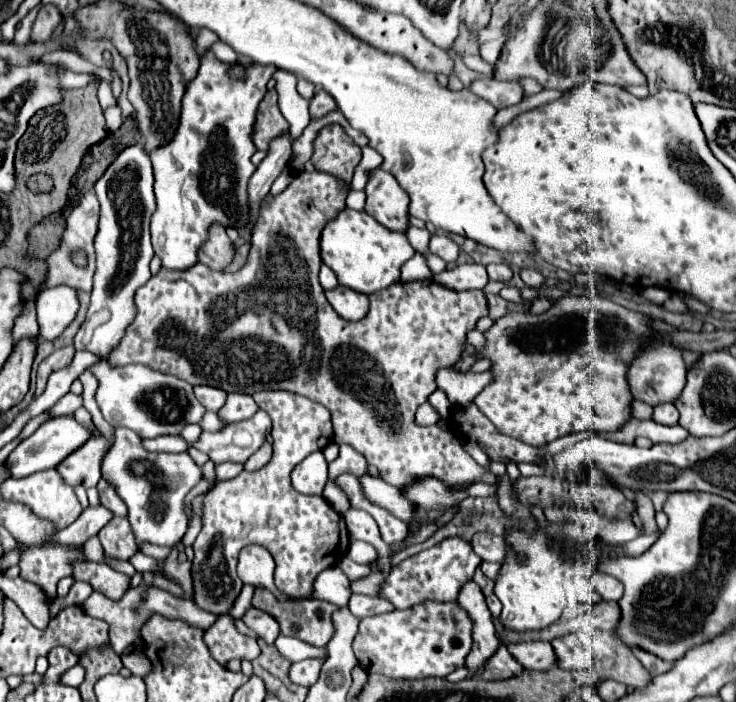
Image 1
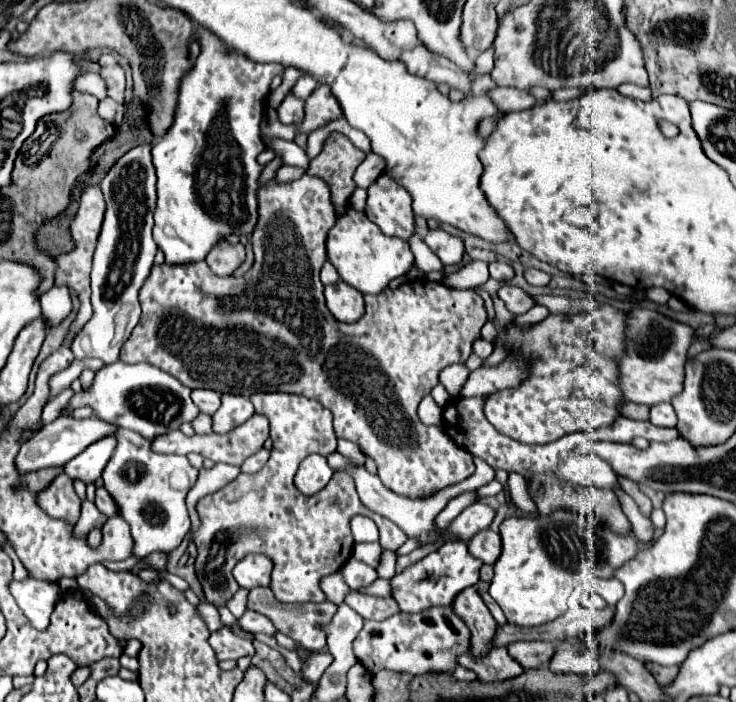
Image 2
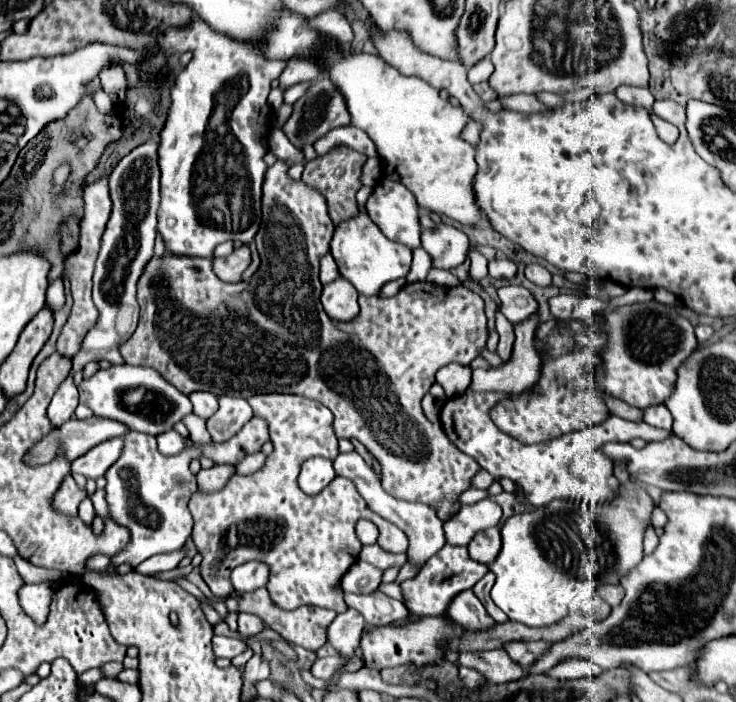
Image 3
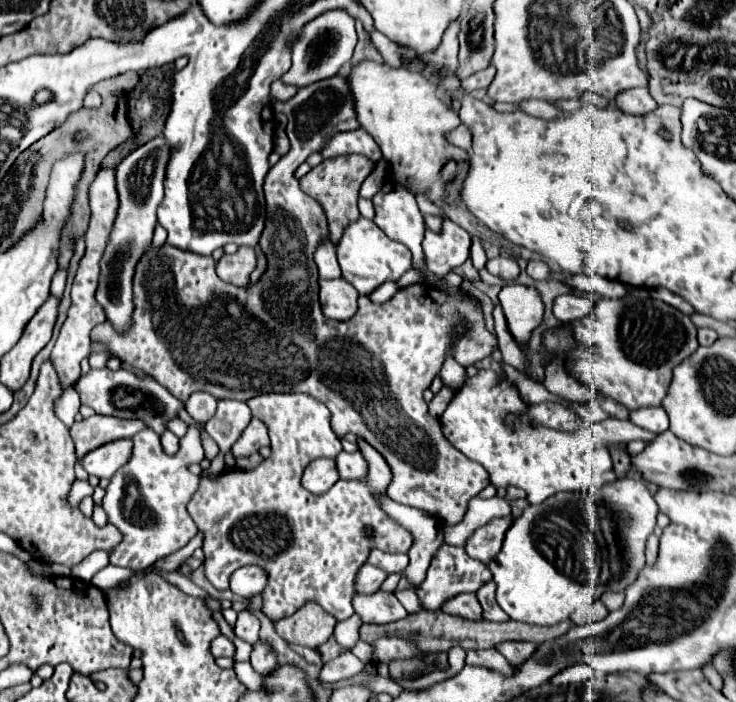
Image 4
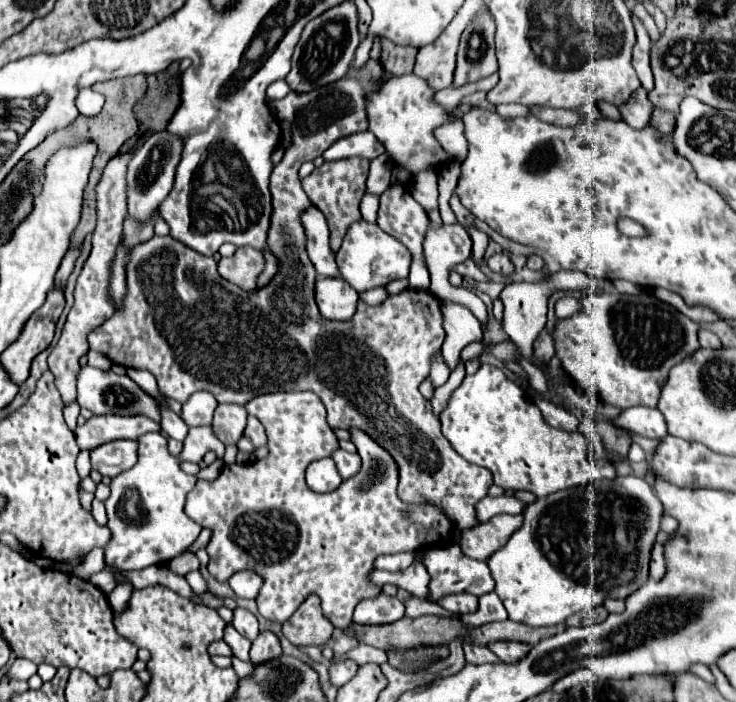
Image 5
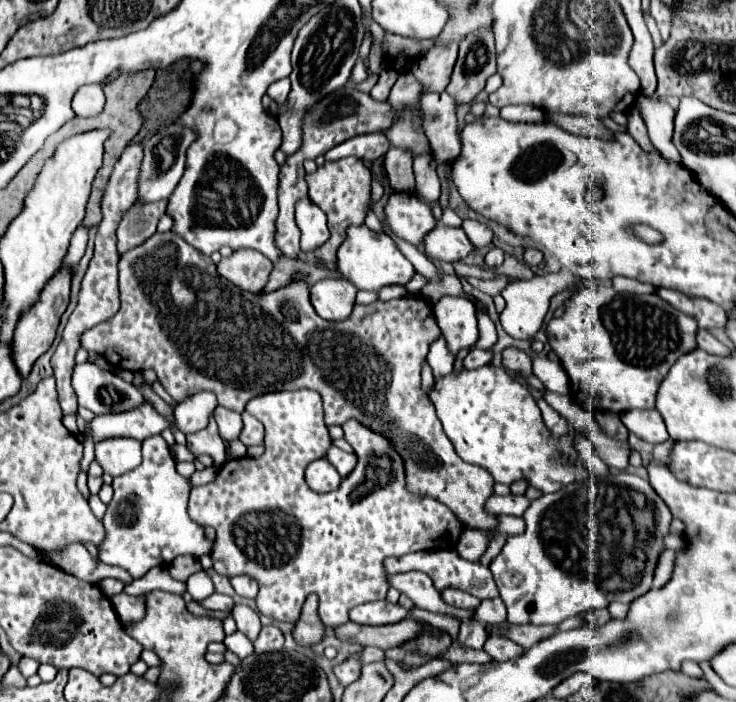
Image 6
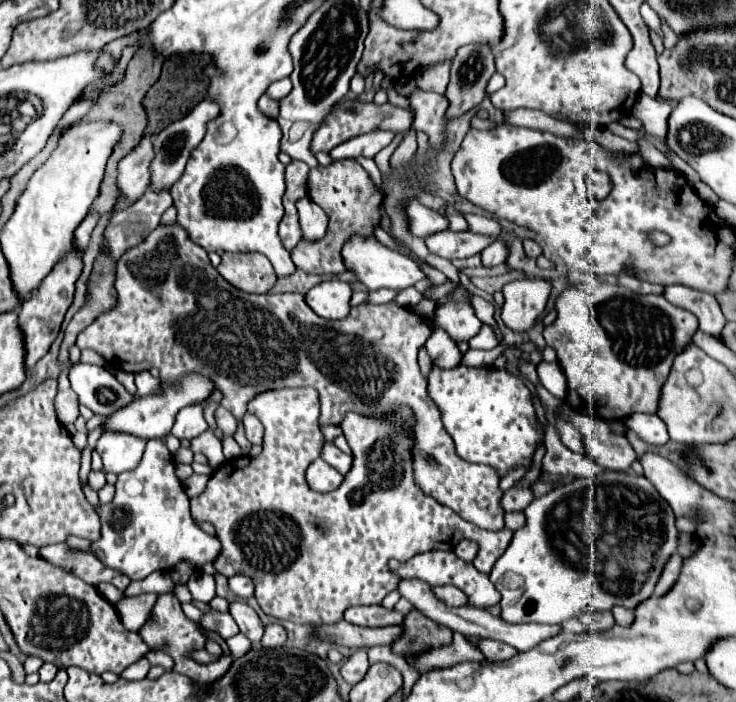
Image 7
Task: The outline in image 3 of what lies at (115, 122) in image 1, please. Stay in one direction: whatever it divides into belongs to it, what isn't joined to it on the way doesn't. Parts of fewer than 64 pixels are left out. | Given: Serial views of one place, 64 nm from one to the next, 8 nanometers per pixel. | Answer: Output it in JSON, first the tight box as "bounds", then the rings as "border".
{"bounds":[94,92,116,114],"border":[[[96,92],[94,94],[94,102],[96,102],[96,106],[98,106],[98,110],[102,114],[110,114],[116,108],[116,104],[112,102],[112,98],[106,92]]]}

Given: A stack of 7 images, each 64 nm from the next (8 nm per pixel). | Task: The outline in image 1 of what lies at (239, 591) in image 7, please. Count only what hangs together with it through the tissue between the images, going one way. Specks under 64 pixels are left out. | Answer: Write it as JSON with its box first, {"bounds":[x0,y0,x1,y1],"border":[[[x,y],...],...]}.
{"bounds":[238,544,286,601],"border":[[[250,544],[242,548],[238,558],[238,576],[244,584],[264,586],[280,601],[286,601],[286,595],[278,591],[274,584],[274,558],[260,544]]]}

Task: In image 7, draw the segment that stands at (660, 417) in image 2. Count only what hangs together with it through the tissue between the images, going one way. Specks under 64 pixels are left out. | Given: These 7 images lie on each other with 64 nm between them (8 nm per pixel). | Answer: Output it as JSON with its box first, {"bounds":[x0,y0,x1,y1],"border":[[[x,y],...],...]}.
{"bounds":[624,414,670,444],"border":[[[634,414],[624,418],[624,424],[628,430],[634,430],[644,442],[648,444],[666,444],[670,440],[666,424],[662,422],[662,418],[658,414]]]}

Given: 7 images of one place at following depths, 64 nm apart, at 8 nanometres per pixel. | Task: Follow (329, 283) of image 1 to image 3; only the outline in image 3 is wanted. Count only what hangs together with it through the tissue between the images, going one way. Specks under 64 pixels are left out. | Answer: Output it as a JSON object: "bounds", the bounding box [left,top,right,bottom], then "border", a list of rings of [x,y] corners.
{"bounds":[320,254,340,284],"border":[[[326,254],[324,258],[322,258],[322,262],[320,262],[320,282],[322,284],[328,284],[328,282],[332,282],[334,278],[338,278],[340,274],[338,274],[338,268],[336,268],[336,262],[334,262],[334,258],[330,256],[330,254]]]}

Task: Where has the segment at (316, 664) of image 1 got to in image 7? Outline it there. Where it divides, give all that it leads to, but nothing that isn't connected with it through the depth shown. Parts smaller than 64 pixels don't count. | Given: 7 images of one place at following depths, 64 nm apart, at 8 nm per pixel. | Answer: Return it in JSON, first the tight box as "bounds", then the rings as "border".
{"bounds":[340,650,368,684],"border":[[[356,650],[342,666],[340,666],[340,674],[348,684],[358,684],[366,670],[368,670],[368,658],[366,658],[366,650]]]}

